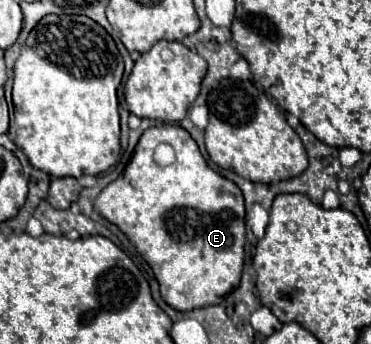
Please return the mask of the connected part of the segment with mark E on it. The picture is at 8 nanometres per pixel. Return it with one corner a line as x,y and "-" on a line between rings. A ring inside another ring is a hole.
162,124
148,128
142,134
140,142
136,144
136,152
130,164
126,166
124,174
118,176
114,182
110,182
94,200
94,210
128,236
128,240
136,246
136,250
154,270
154,276
160,284
162,300
174,310
186,312
194,308
214,306
216,302
220,302
216,298
224,298
238,286
244,264
244,240
246,240
244,198
234,182
210,170
196,142
182,126
-
160,142
168,142
174,148
176,152
174,164
158,166
154,162
152,154

